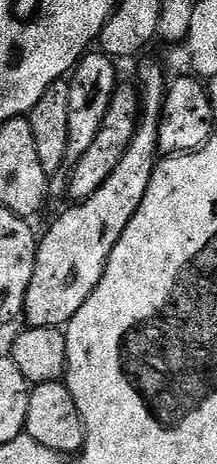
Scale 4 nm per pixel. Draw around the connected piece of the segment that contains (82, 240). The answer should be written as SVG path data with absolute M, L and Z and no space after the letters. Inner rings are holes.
M159 61L148 62L141 68L138 90L140 120L136 123L132 143L124 149L122 160L118 160L118 168L114 168L110 180L106 180L94 196L69 205L69 210L62 211L53 220L52 227L39 239L34 276L26 292L22 315L28 326L67 327L78 308L82 308L94 288L98 288L110 252L114 252L114 244L118 244L122 232L126 232L126 224L130 224L134 212L138 212L142 204L142 196L146 196L146 188L150 188L158 161L158 128L166 93L166 70Z

